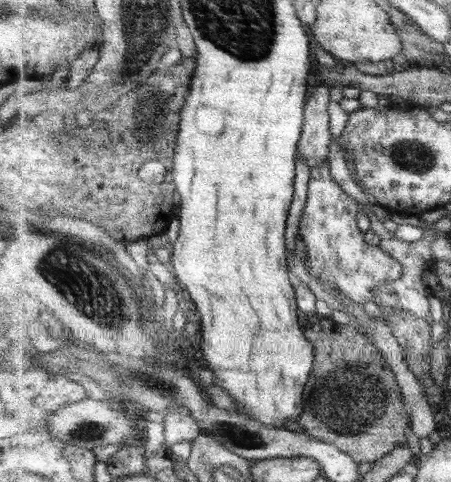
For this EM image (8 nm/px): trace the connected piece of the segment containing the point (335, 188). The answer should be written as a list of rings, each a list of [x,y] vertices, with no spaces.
[[[327,161],[312,168],[309,194],[299,225],[299,235],[306,243],[307,263],[304,261],[304,265],[316,280],[329,283],[333,289],[364,305],[368,300],[374,301],[377,285],[402,278],[404,267],[382,250],[381,244],[366,243],[364,233],[356,223],[358,213],[361,213],[360,205],[334,181]]]

